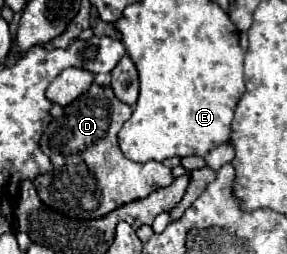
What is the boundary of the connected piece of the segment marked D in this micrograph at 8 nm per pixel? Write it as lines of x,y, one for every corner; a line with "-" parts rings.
92,84
86,94
64,108
64,114
54,118
42,136
42,152
52,160
54,170
34,180
40,200
70,218
92,220
106,216
126,202
146,198
158,188
170,186
174,176
162,162
138,164
122,156
116,134
130,116
132,108
122,104
110,86
98,84

